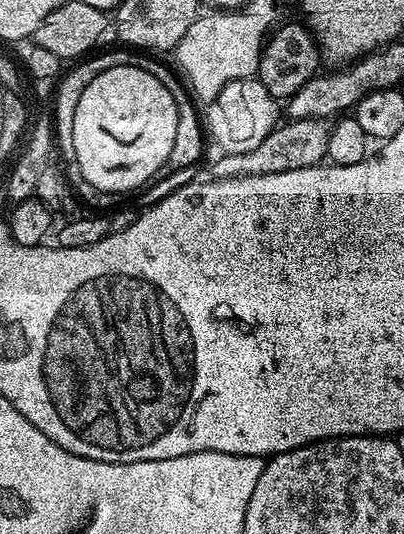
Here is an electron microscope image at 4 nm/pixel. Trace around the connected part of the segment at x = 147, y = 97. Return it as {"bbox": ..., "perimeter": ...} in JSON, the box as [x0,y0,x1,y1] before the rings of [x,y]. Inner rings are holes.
{"bbox":[74,63,178,196],"perimeter":[[[124,63],[99,73],[99,77],[83,89],[83,97],[79,98],[75,110],[74,141],[80,178],[95,185],[95,189],[110,191],[118,196],[143,186],[165,162],[166,166],[174,158],[178,146],[175,141],[176,124],[175,97],[171,97],[171,93],[167,93],[167,85],[163,85],[159,77],[147,73],[147,69]]]}

